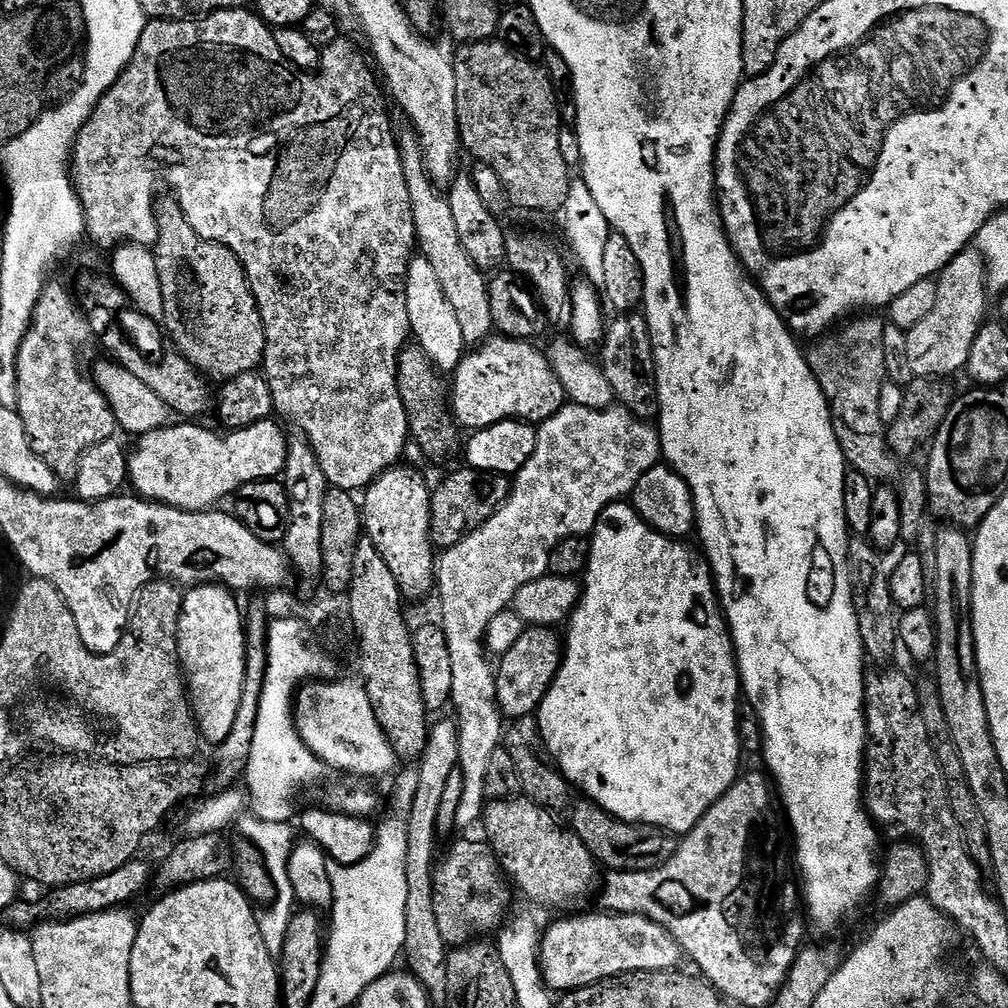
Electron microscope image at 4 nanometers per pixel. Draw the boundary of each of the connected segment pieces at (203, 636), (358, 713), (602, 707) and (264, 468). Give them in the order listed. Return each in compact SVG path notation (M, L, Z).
M217 583L189 587L183 598L176 635L182 675L199 735L203 743L205 740L210 746L217 746L231 729L240 697L245 658L241 645L245 643L246 616L236 605L237 597Z
M345 678L331 682L308 682L295 693L294 719L296 733L308 749L329 769L337 768L340 772L349 772L352 776L384 776L395 773L398 761L374 710L366 690L359 683L351 684Z
M617 502L602 510L596 527L590 533L588 567L582 573L580 603L576 605L566 624L568 642L566 638L562 648L562 663L552 687L545 694L538 709L540 737L544 740L552 763L559 768L573 789L581 788L584 791L581 793L593 804L605 808L609 814L620 820L631 824L648 824L652 828L662 828L669 834L687 834L694 830L694 826L706 815L710 806L714 806L714 802L718 802L718 798L722 798L722 794L726 794L726 790L730 790L736 783L742 758L737 728L742 689L740 667L736 664L736 649L732 646L732 634L728 631L728 621L725 620L720 607L712 569L684 544L687 543L655 532L632 509L631 503Z
M269 418L267 420L260 420L256 424L251 424L248 428L237 428L229 431L228 436L219 436L216 432L211 432L208 428L199 428L199 423L196 422L176 422L171 426L165 426L159 428L156 432L147 432L145 436L139 437L135 441L136 444L133 448L130 448L128 452L128 477L130 484L133 484L135 495L149 501L158 504L169 504L172 508L181 508L184 512L207 512L215 509L219 500L227 501L238 489L242 486L246 486L250 482L258 482L259 480L274 480L277 479L283 473L284 466L286 464L286 458L288 457L288 446L290 443L289 437L284 437L284 432L275 424L275 419Z

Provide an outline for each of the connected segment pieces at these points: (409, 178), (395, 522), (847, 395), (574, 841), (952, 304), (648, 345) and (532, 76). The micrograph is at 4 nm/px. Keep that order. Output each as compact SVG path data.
M408 166L404 169L404 177L410 190L419 255L430 262L430 267L438 278L438 286L442 286L442 294L446 294L446 302L450 302L450 310L454 310L454 315L458 318L458 327L462 330L465 345L479 346L494 332L485 273L463 249L462 242L458 239L458 229L455 228L454 214L450 214L448 197L432 183L428 172L422 166Z
M397 466L383 472L373 484L363 489L363 535L382 554L383 561L394 574L405 601L420 600L436 583L438 556L430 535L430 484L412 468Z
M864 314L849 319L843 326L819 337L813 343L816 345L806 352L810 370L828 400L838 446L847 467L852 470L861 466L880 466L880 460L893 456L888 447L886 425L882 422L882 414L878 414L878 394L886 383L887 370L883 350L885 321L876 316L879 315Z
M513 798L510 800L488 800L484 806L484 815L482 817L482 825L484 824L484 832L486 835L486 843L489 847L492 848L492 851L495 852L496 863L502 869L503 875L507 877L509 881L513 880L514 883L520 887L520 892L528 900L533 900L536 904L541 904L544 908L553 908L556 911L556 914L576 914L581 910L587 909L584 908L588 904L588 899L592 896L592 887L597 887L598 876L596 880L596 863L598 864L597 857L594 857L590 854L590 850L586 850L586 846L582 842L582 838L578 838L574 833L572 833L571 827L559 824L557 817L553 813L549 812L546 808L540 808L534 803L534 801L527 798Z
M965 250L958 253L940 269L935 283L937 298L934 310L906 332L905 352L916 378L952 378L948 376L954 375L959 368L960 371L967 369L970 346L974 346L974 338L986 322L984 311L988 308L990 293L979 252Z
M620 314L616 321L607 325L602 341L604 362L602 369L610 390L615 396L615 403L632 412L639 420L652 422L657 419L660 399L656 389L656 359L652 349L652 339L648 323L640 314Z
M499 39L478 41L456 48L456 109L460 123L460 142L465 153L473 156L476 164L485 164L498 174L509 201L532 212L556 212L563 209L568 197L570 169L562 160L559 138L560 104L552 89L552 80L539 63L525 60L501 44Z

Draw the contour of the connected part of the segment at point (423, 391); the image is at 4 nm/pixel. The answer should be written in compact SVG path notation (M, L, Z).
M409 343L400 352L396 360L396 381L414 444L428 456L446 455L456 444L458 425L450 411L445 377L433 367L430 358L420 349L419 344Z

